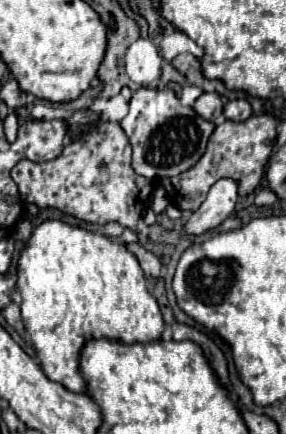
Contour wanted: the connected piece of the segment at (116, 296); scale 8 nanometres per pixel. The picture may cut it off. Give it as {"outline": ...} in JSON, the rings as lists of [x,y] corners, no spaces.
{"outline":[[[47,219],[33,229],[17,261],[17,291],[23,299],[21,317],[33,347],[37,345],[41,369],[51,381],[57,381],[75,393],[85,393],[85,381],[79,371],[79,353],[85,341],[109,337],[123,343],[147,343],[157,341],[165,327],[159,305],[147,289],[147,279],[139,261],[127,251],[125,243],[81,227],[71,227],[63,221]]]}

